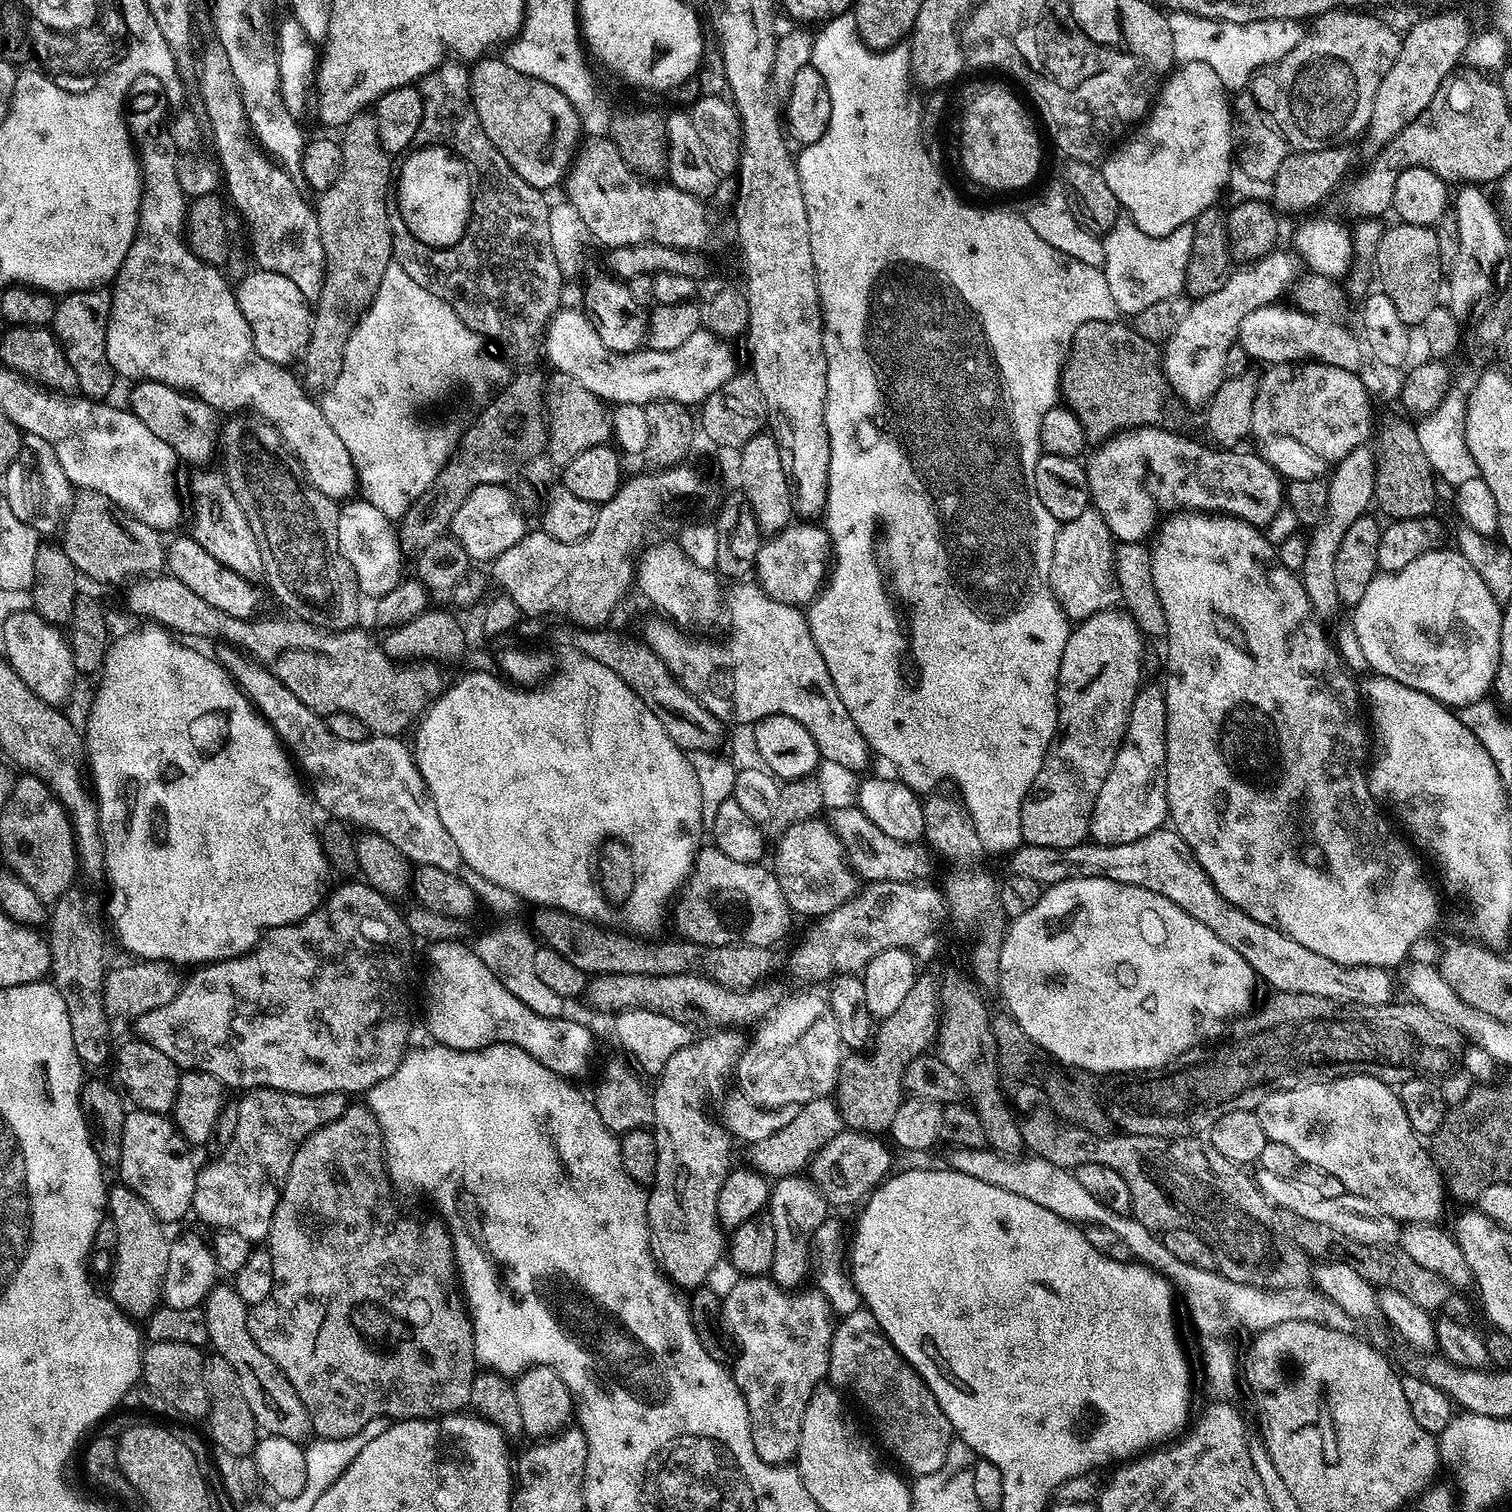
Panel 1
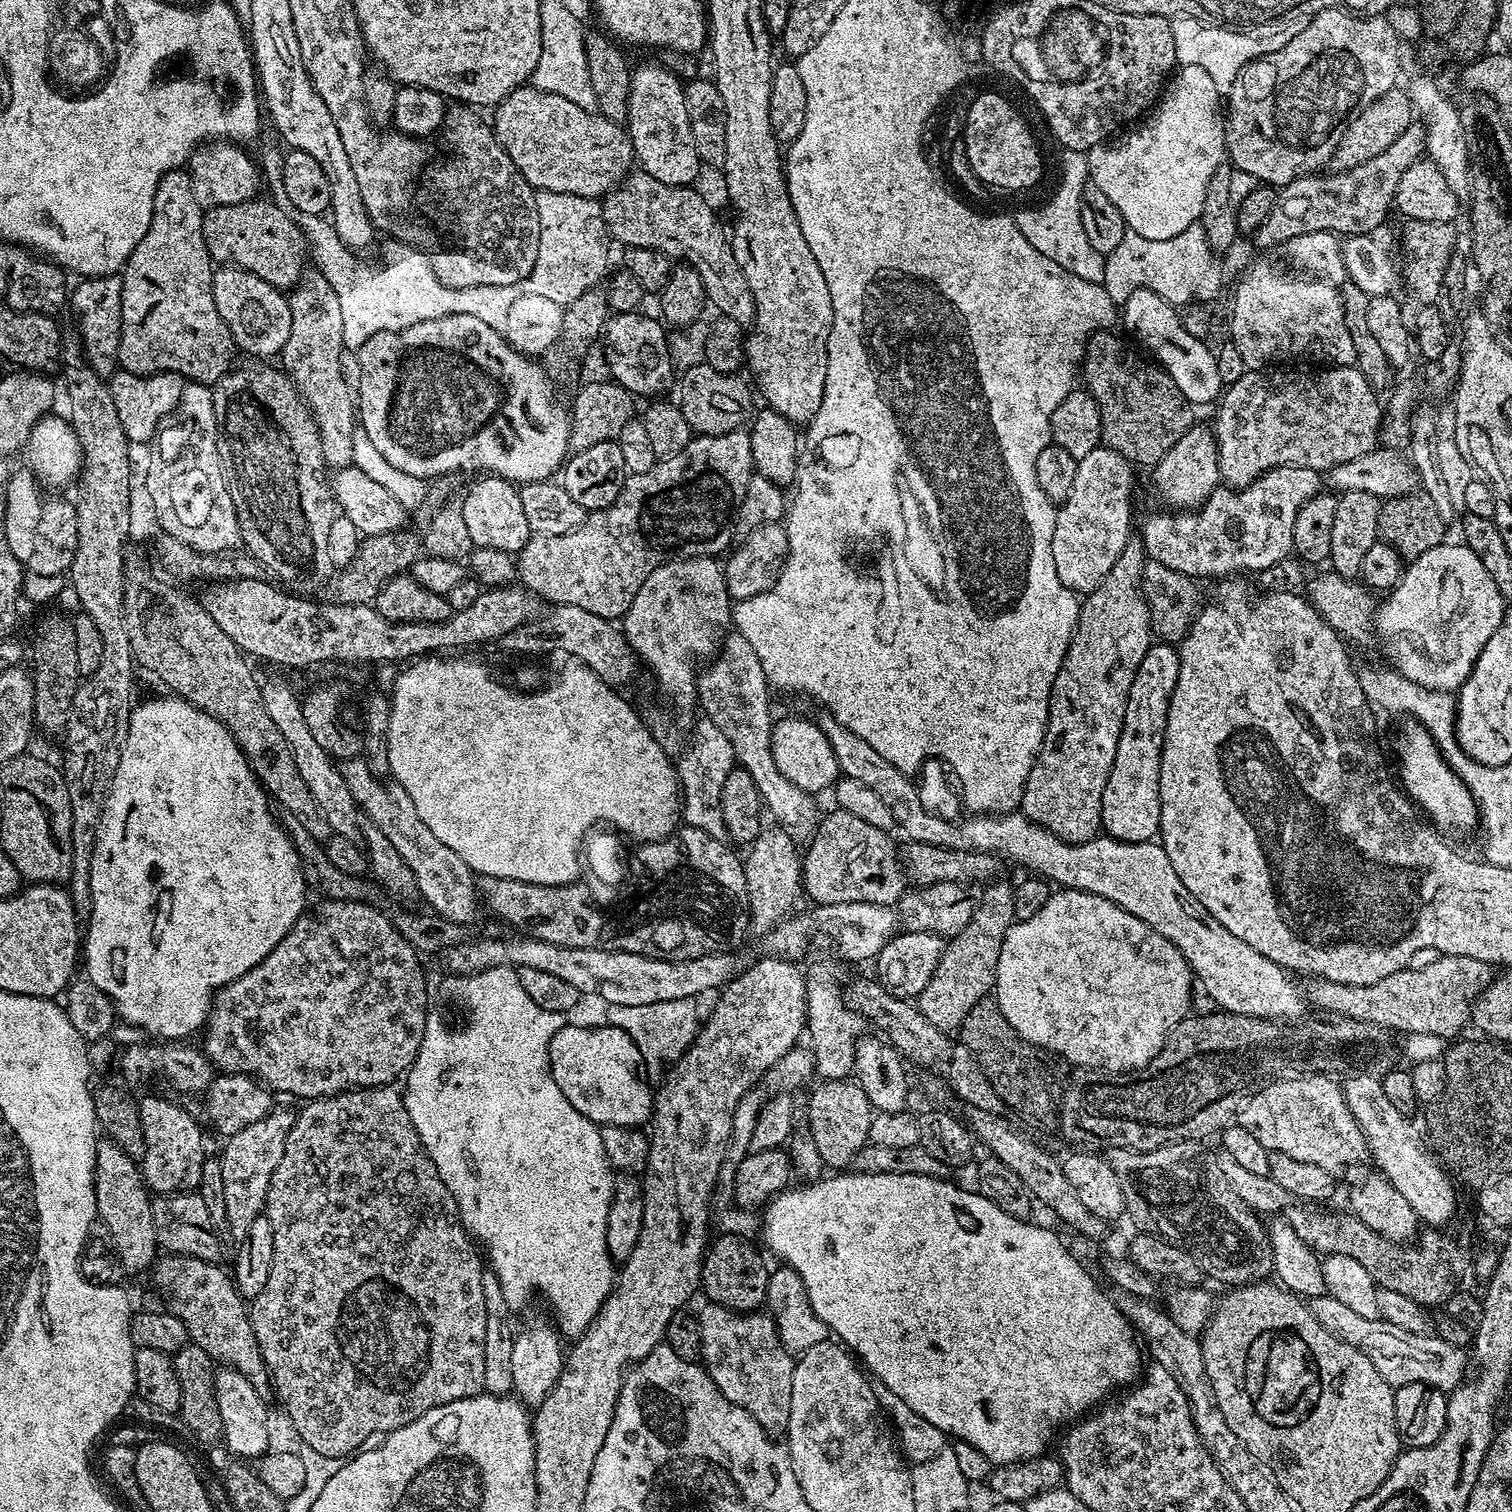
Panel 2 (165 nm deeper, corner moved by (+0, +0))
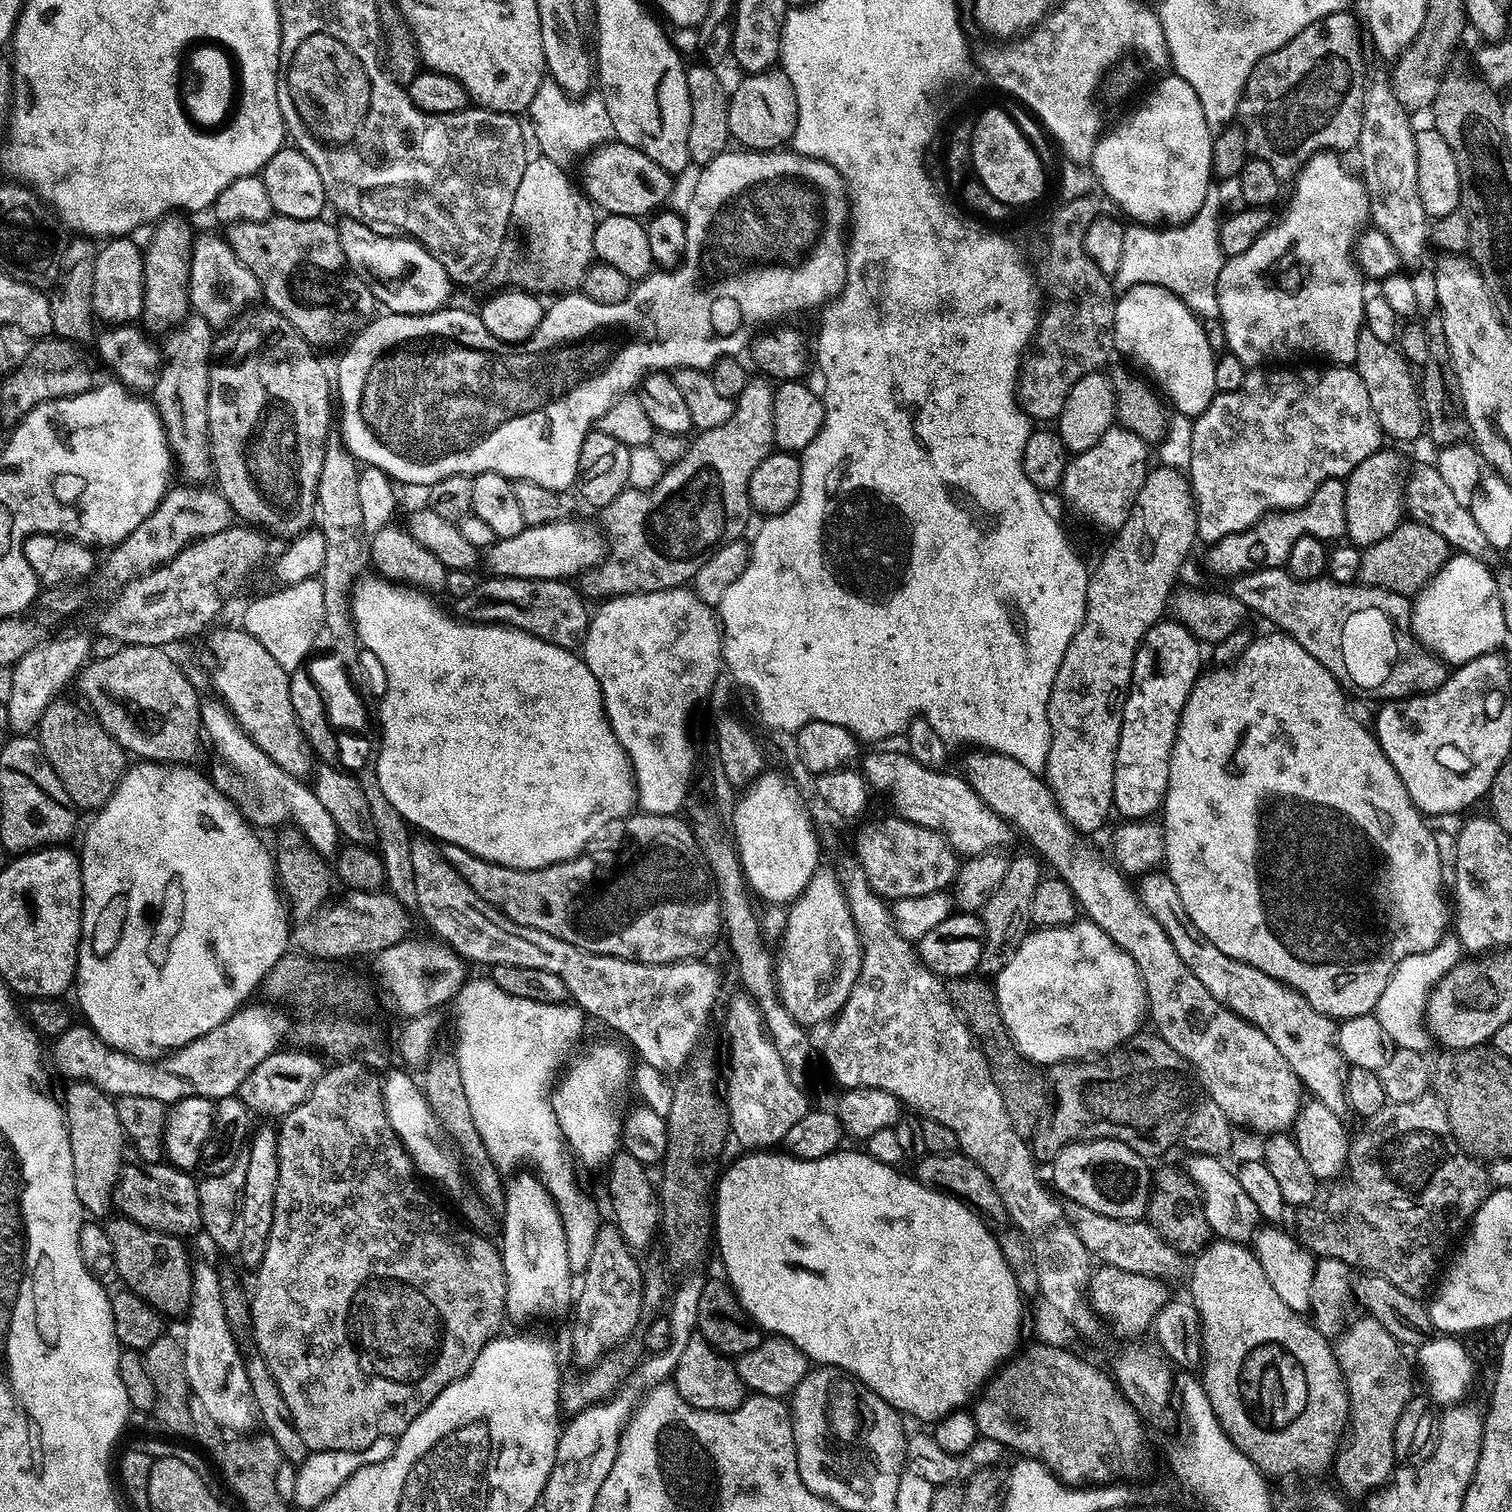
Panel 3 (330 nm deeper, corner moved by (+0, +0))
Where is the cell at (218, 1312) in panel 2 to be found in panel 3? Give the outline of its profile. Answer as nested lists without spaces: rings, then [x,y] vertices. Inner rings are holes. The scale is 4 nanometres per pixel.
[[[112,1218],[107,1221],[108,1237],[114,1246],[115,1275],[124,1279],[123,1287],[138,1294],[150,1307],[165,1317],[183,1317],[187,1313],[192,1296],[193,1265],[188,1265],[185,1241],[167,1232],[155,1232],[143,1228],[127,1218]]]

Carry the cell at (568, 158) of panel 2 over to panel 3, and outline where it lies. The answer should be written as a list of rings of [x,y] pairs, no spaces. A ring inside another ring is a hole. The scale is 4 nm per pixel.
[[[605,142],[583,159],[582,191],[601,213],[644,218],[667,205],[664,203],[672,192],[673,173],[662,170],[658,162],[646,158],[646,154],[636,148],[619,142]]]

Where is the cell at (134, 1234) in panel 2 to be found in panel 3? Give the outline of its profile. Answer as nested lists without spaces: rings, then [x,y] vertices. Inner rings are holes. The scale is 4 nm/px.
[[[72,1082],[69,1085],[62,1095],[62,1107],[64,1123],[68,1126],[70,1154],[74,1158],[74,1190],[78,1190],[78,1202],[89,1217],[108,1218],[114,1212],[116,1187],[126,1160],[126,1141],[122,1122],[118,1122],[116,1101],[93,1084]]]

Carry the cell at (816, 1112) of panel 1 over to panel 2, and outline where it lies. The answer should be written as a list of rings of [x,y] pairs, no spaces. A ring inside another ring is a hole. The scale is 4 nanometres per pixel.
[[[855,1079],[820,1080],[808,1100],[808,1120],[806,1126],[812,1131],[814,1146],[829,1169],[844,1170],[855,1161],[856,1155],[868,1143],[870,1122],[874,1109],[866,1090]]]

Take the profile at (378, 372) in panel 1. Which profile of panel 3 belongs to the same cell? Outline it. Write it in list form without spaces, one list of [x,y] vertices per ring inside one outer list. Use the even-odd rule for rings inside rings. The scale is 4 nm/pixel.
[[[540,154],[540,157],[529,159],[526,170],[522,170],[522,182],[518,182],[518,190],[514,190],[514,206],[512,220],[528,232],[524,240],[528,243],[528,260],[520,260],[512,264],[508,272],[517,280],[521,289],[533,294],[564,294],[569,290],[579,289],[586,270],[594,263],[594,230],[598,219],[597,209],[579,187],[572,185],[572,180],[555,164],[555,159]]]

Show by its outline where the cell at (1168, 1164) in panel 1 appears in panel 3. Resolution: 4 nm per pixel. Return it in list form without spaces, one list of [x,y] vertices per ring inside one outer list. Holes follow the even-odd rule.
[[[1164,1168],[1155,1173],[1148,1193],[1147,1223],[1165,1242],[1181,1254],[1199,1254],[1210,1243],[1210,1229],[1204,1213],[1204,1202],[1200,1199],[1200,1191],[1187,1171],[1176,1168]]]

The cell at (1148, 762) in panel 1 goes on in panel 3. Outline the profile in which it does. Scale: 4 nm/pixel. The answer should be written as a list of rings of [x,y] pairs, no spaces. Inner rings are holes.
[[[1172,618],[1161,619],[1140,639],[1134,658],[1132,685],[1128,687],[1122,714],[1112,795],[1115,811],[1121,812],[1129,821],[1143,821],[1151,817],[1148,816],[1151,812],[1161,811],[1180,715],[1186,706],[1186,698],[1190,698],[1190,690],[1202,675],[1200,648],[1201,641]]]

